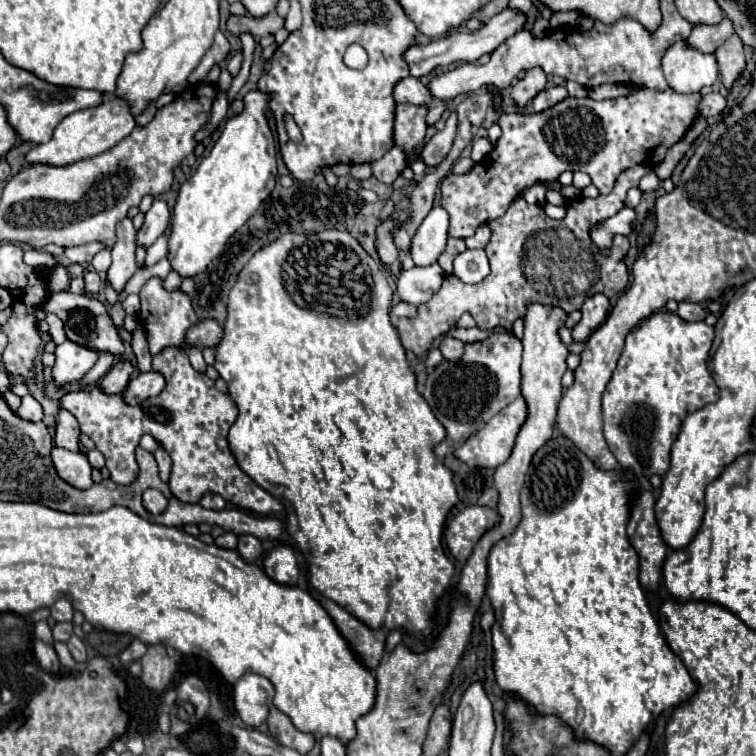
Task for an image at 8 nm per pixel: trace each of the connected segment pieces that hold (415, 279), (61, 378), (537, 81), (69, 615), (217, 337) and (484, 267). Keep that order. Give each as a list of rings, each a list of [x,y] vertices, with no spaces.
[[[439,263],[429,267],[413,267],[409,271],[401,271],[397,279],[397,295],[401,301],[411,305],[427,303],[441,287],[445,273]]]
[[[65,341],[55,347],[55,365],[53,365],[53,383],[65,387],[79,381],[95,363],[99,355],[87,347],[81,347],[73,341]]]
[[[535,67],[531,71],[527,71],[527,75],[523,79],[519,79],[513,87],[511,87],[511,97],[513,97],[513,103],[519,107],[519,109],[525,109],[531,105],[531,99],[535,99],[535,95],[539,95],[539,91],[545,89],[545,73]]]
[[[59,599],[53,607],[51,607],[51,617],[55,621],[71,621],[73,619],[73,607],[67,599]]]
[[[205,319],[205,321],[199,321],[195,327],[191,327],[187,331],[187,341],[185,341],[185,347],[215,347],[223,337],[223,329],[217,321],[213,319]]]
[[[467,249],[465,253],[457,255],[453,261],[453,273],[463,281],[463,283],[479,283],[483,281],[491,269],[489,261],[483,249]]]

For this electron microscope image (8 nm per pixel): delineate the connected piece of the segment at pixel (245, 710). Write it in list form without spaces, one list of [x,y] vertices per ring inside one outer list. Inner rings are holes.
[[[245,673],[233,687],[233,701],[239,717],[249,727],[259,727],[267,721],[269,699],[273,701],[275,687],[267,677]]]

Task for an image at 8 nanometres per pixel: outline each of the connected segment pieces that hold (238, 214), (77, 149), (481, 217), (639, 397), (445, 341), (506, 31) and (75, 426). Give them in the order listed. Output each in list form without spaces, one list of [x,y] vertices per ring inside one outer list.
[[[249,91],[243,102],[243,113],[225,121],[215,147],[199,163],[195,175],[181,185],[173,205],[167,259],[181,277],[203,273],[211,259],[223,253],[227,239],[259,209],[275,187],[275,139],[265,117],[269,95]]]
[[[111,97],[111,99],[105,99],[99,107],[77,111],[77,113],[71,113],[69,117],[65,117],[57,125],[49,143],[33,145],[29,149],[29,153],[25,155],[25,165],[43,163],[43,165],[51,165],[51,167],[65,167],[65,165],[77,163],[81,159],[95,157],[95,155],[101,155],[103,151],[109,151],[111,147],[115,147],[133,129],[135,129],[135,119],[129,113],[127,103],[123,99]]]
[[[639,89],[633,95],[607,101],[569,97],[555,107],[533,115],[501,115],[499,127],[503,129],[503,135],[489,153],[489,159],[483,159],[465,175],[451,173],[441,183],[441,205],[451,215],[449,235],[461,239],[473,235],[485,221],[501,217],[523,189],[533,183],[555,181],[563,171],[587,173],[599,193],[607,195],[621,171],[635,165],[655,167],[665,159],[667,149],[695,123],[699,99],[699,93],[679,95],[673,89]]]
[[[657,311],[643,319],[625,339],[623,353],[617,361],[613,377],[603,393],[603,433],[607,445],[623,469],[633,469],[637,477],[641,475],[665,475],[669,469],[671,445],[679,435],[683,419],[719,399],[719,389],[707,369],[709,349],[713,343],[713,327],[703,321],[689,323],[677,313]]]
[[[443,337],[441,345],[439,345],[445,359],[459,359],[463,355],[463,347],[465,347],[465,343],[459,339],[453,339],[453,337]]]
[[[505,9],[505,11],[497,13],[487,25],[483,25],[475,33],[453,33],[453,35],[447,35],[447,37],[441,37],[441,39],[423,43],[423,45],[411,45],[403,53],[403,59],[407,61],[409,71],[411,71],[413,77],[425,77],[425,75],[429,75],[439,65],[451,65],[455,61],[467,61],[467,63],[477,61],[481,55],[491,53],[505,39],[509,39],[511,35],[515,35],[523,27],[523,23],[525,23],[525,15],[523,13],[513,11],[513,9]]]
[[[59,409],[57,415],[57,431],[55,431],[55,443],[63,449],[69,451],[81,451],[79,447],[79,423],[77,419],[67,411],[67,409]]]

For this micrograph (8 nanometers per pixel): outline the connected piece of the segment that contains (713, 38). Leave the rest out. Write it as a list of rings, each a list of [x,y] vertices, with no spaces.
[[[723,17],[723,21],[719,25],[695,25],[691,35],[685,39],[689,43],[689,47],[695,47],[703,53],[715,53],[715,49],[719,45],[723,45],[723,41],[727,37],[733,35],[733,27],[731,21],[727,17]]]

